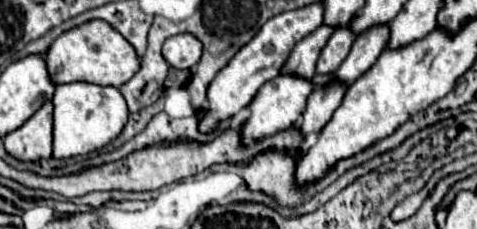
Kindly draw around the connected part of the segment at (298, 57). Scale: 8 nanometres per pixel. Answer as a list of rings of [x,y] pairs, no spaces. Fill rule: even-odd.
[[[321,24],[317,30],[313,30],[313,34],[305,36],[301,42],[297,42],[297,46],[293,48],[293,52],[281,72],[291,72],[291,74],[297,74],[303,78],[315,76],[317,58],[323,50],[325,42],[333,36],[335,30],[337,30],[337,26]]]

